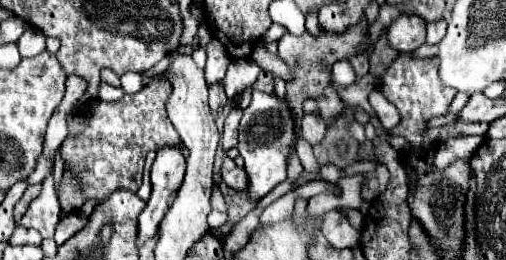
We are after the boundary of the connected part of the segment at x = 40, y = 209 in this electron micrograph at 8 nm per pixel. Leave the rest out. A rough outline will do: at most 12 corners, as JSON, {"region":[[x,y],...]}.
{"region":[[53,177],[17,225],[35,227],[45,239],[55,233],[61,205]]}

